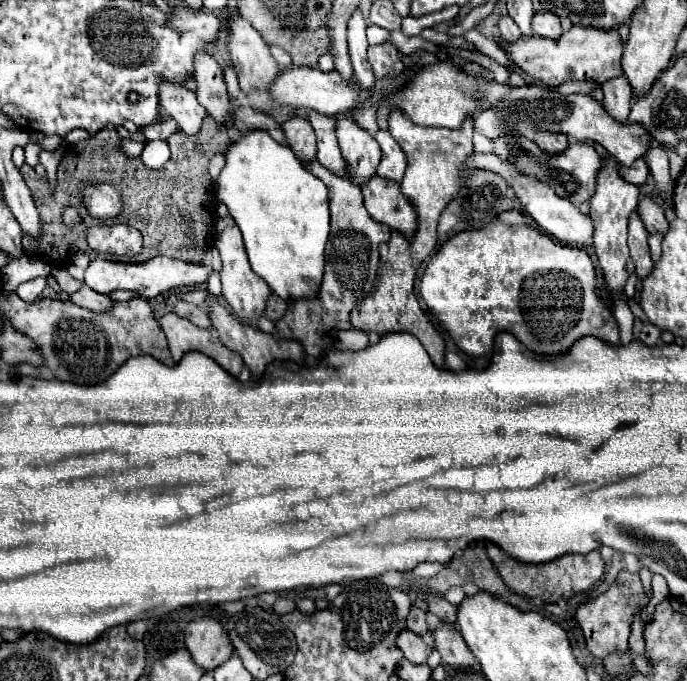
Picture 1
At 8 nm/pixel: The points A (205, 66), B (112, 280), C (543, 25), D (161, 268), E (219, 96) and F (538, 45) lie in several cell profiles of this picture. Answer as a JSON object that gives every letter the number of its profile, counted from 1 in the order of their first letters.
{"A":1,"B":2,"C":3,"D":2,"E":1,"F":4}

